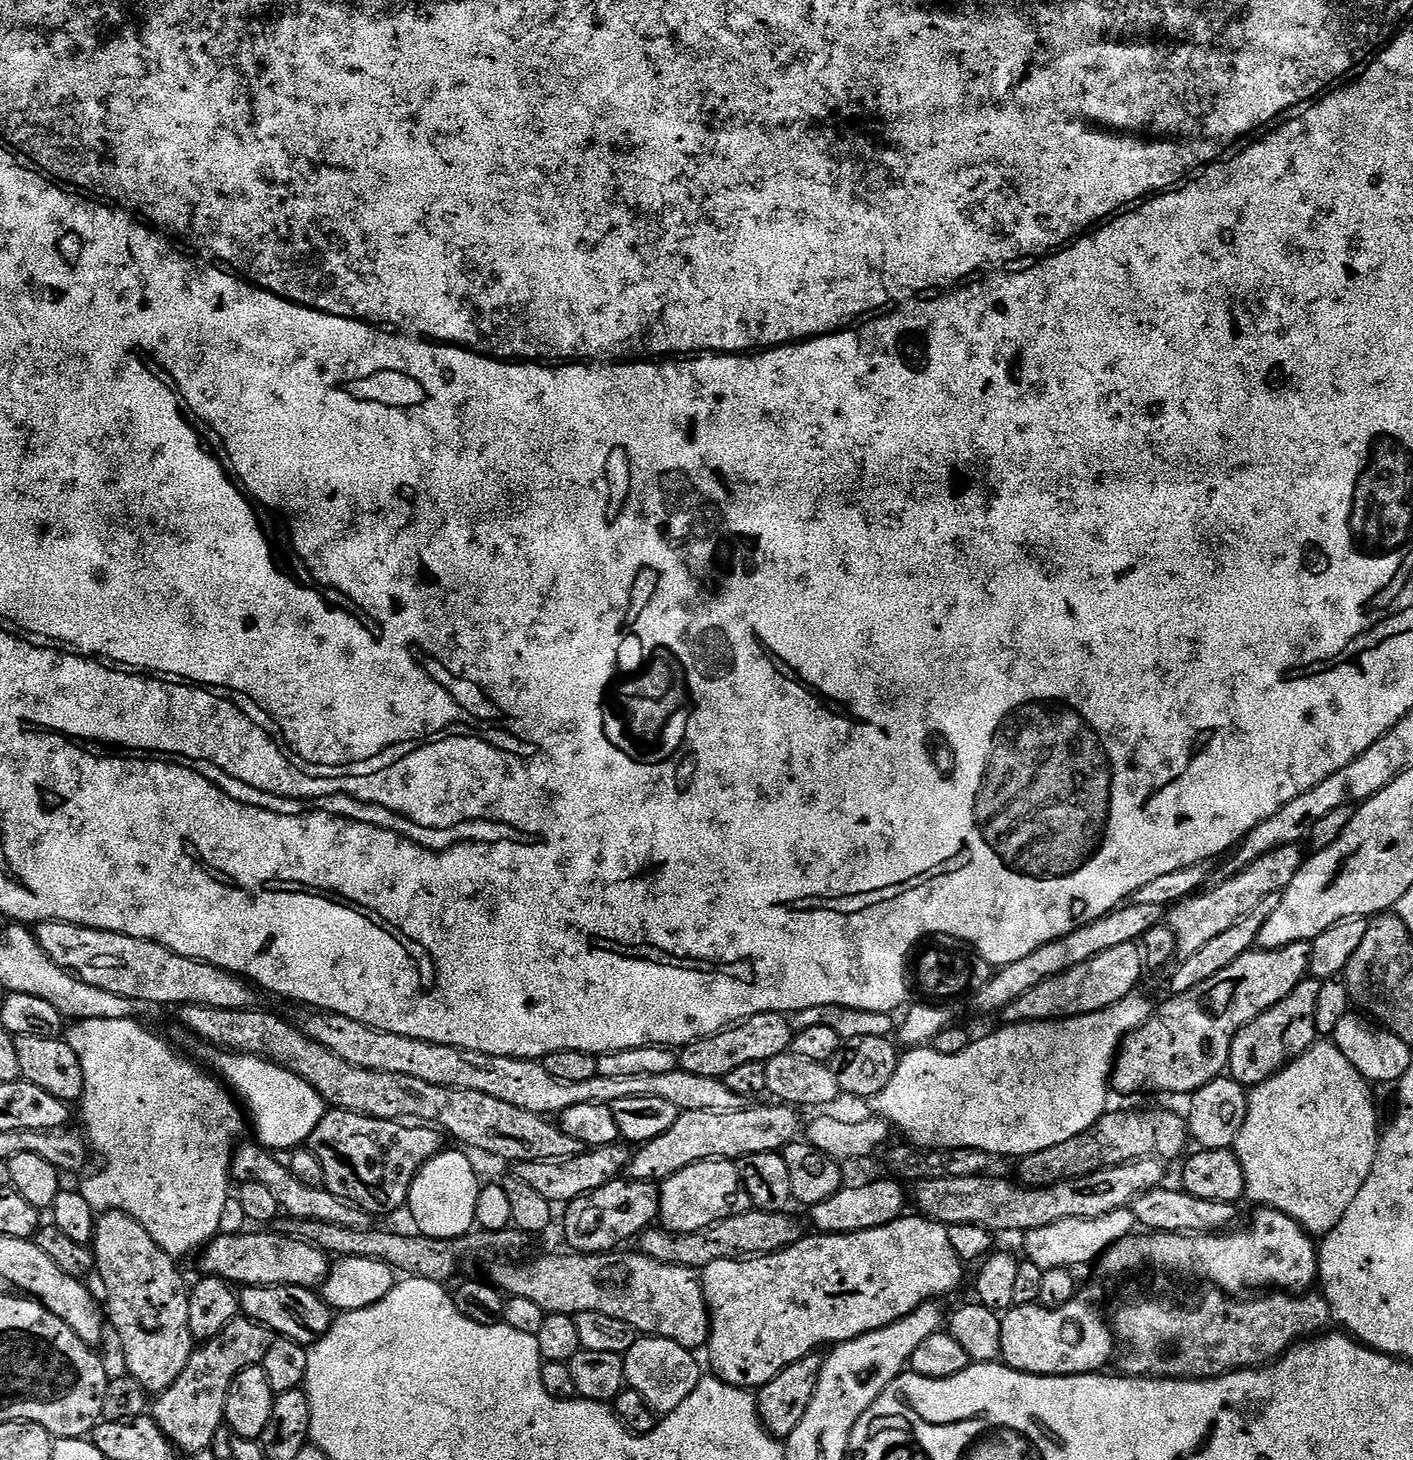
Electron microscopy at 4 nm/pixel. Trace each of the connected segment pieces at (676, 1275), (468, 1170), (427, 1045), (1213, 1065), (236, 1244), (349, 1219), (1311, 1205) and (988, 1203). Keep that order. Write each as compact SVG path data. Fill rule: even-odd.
M564 1250L561 1256L540 1256L521 1264L512 1258L500 1258L492 1268L491 1283L508 1296L530 1298L546 1314L576 1317L580 1312L610 1314L630 1322L637 1333L661 1336L700 1350L708 1343L708 1303L704 1301L702 1276L697 1269L667 1264L639 1250L613 1250L585 1254Z
M441 1150L433 1160L421 1166L410 1186L406 1208L412 1211L415 1231L419 1235L457 1240L459 1236L469 1235L473 1231L482 1180L476 1177L471 1158L463 1156L468 1154L460 1152Z
M313 1011L312 1016L308 1016L302 1021L304 1032L314 1038L314 1042L318 1042L322 1046L326 1046L328 1050L334 1054L338 1054L340 1058L346 1062L350 1062L352 1066L362 1066L368 1070L382 1070L390 1074L410 1074L412 1078L422 1078L422 1082L430 1082L434 1086L446 1086L447 1088L457 1088L458 1090L478 1090L478 1094L490 1094L490 1098L498 1098L498 1102L510 1102L510 1106L518 1106L518 1110L526 1110L533 1112L545 1118L555 1117L557 1114L570 1110L570 1106L582 1106L583 1104L606 1104L612 1105L616 1100L622 1098L634 1098L641 1096L642 1098L666 1098L666 1102L674 1102L674 1106L678 1106L681 1112L693 1112L694 1110L710 1110L711 1112L736 1112L739 1108L745 1107L746 1100L744 1097L734 1094L734 1090L730 1090L730 1086L726 1086L723 1080L715 1080L714 1078L704 1078L702 1074L690 1074L686 1070L682 1070L677 1066L670 1074L646 1074L645 1076L595 1076L589 1078L587 1082L562 1082L558 1078L554 1078L554 1074L550 1074L543 1066L540 1060L519 1060L513 1056L491 1056L490 1054L482 1054L474 1050L466 1050L465 1048L455 1048L454 1046L446 1046L445 1044L435 1044L434 1042L426 1042L418 1038L406 1038L402 1034L390 1034L386 1030L378 1030L374 1026L366 1026L362 1022L354 1022L354 1018L346 1018L342 1014L334 1014L333 1012Z
M1311 943L1253 950L1202 986L1168 998L1120 1045L1112 1065L1111 1091L1124 1096L1147 1088L1152 1092L1191 1094L1206 1086L1208 1080L1225 1075L1234 1034L1292 993L1309 975L1311 957Z
M245 1230L239 1235L217 1235L203 1249L204 1272L219 1276L236 1286L250 1284L293 1284L303 1288L319 1289L328 1276L330 1257L328 1253L310 1246L293 1236L277 1234L270 1230Z
M259 1142L252 1144L237 1143L232 1153L231 1179L237 1185L244 1183L258 1182L267 1186L280 1204L281 1209L293 1220L317 1220L318 1222L334 1222L334 1226L350 1226L351 1228L373 1227L374 1220L369 1213L362 1211L358 1206L338 1198L327 1188L315 1188L306 1186L303 1182L298 1182L294 1174L288 1169L287 1163L283 1159L279 1160L279 1155L273 1154Z
M1334 1042L1313 1044L1310 1050L1302 1053L1297 1060L1291 1060L1281 1072L1274 1074L1265 1084L1255 1085L1248 1094L1246 1122L1242 1122L1242 1130L1234 1145L1235 1154L1242 1162L1242 1174L1246 1174L1247 1199L1249 1201L1252 1199L1253 1205L1276 1208L1282 1214L1294 1218L1313 1237L1323 1238L1330 1230L1334 1230L1334 1226L1338 1226L1338 1222L1342 1222L1342 1214L1346 1214L1346 1210L1350 1206L1350 1202L1354 1202L1358 1190L1362 1190L1362 1182L1366 1182L1366 1178L1370 1178L1370 1166L1374 1166L1374 1158L1378 1154L1382 1135L1382 1120L1380 1124L1380 1116L1376 1113L1376 1104L1372 1101L1371 1090L1373 1091L1369 1081L1365 1080L1362 1074L1358 1074L1358 1070L1354 1070L1354 1066L1350 1066L1350 1062L1346 1062L1346 1054L1342 1054L1342 1050L1338 1050L1338 1046Z
M1151 1156L1113 1168L1099 1168L1097 1172L1091 1172L1082 1178L1070 1178L1041 1188L1028 1188L1015 1179L1003 1180L1000 1176L992 1176L993 1174L917 1180L914 1184L915 1211L945 1226L973 1224L988 1228L994 1234L1023 1234L1038 1230L1038 1226L1050 1226L1050 1222L1062 1222L1062 1218L1102 1218L1102 1214L1110 1214L1110 1210L1127 1208L1132 1205L1134 1198L1138 1198L1138 1194L1146 1194L1146 1190L1154 1190L1165 1183L1164 1168L1165 1161Z

